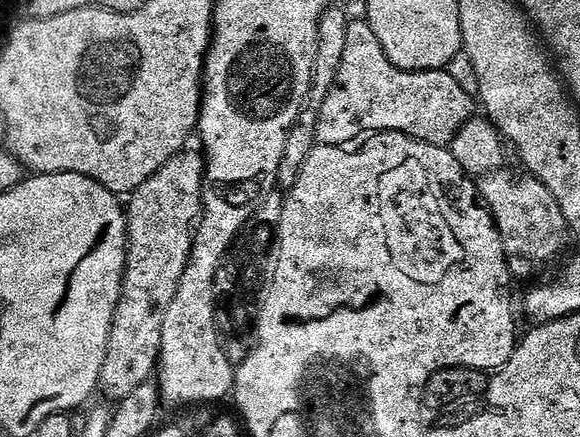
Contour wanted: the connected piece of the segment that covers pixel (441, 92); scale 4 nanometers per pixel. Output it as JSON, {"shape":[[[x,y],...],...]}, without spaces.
{"shape":[[[365,18],[350,19],[348,41],[344,41],[344,57],[334,78],[334,84],[318,111],[318,123],[314,134],[319,144],[328,147],[350,145],[367,133],[398,131],[410,139],[418,139],[433,147],[449,148],[460,128],[472,118],[475,100],[450,76],[449,70],[402,71],[384,53],[380,41]]]}

